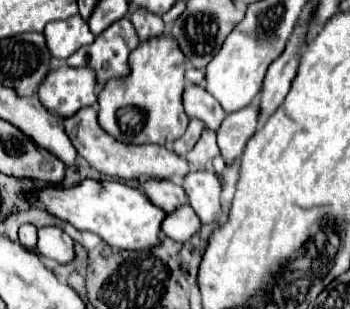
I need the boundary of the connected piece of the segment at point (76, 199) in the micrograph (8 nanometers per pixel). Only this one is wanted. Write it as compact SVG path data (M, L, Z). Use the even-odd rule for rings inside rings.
M82 180L76 186L46 186L42 190L34 190L28 198L34 206L42 206L48 214L72 224L74 228L88 230L98 234L104 242L124 250L142 250L152 248L160 242L160 224L166 216L160 208L156 208L138 188L130 188L118 182L98 182L98 180Z

